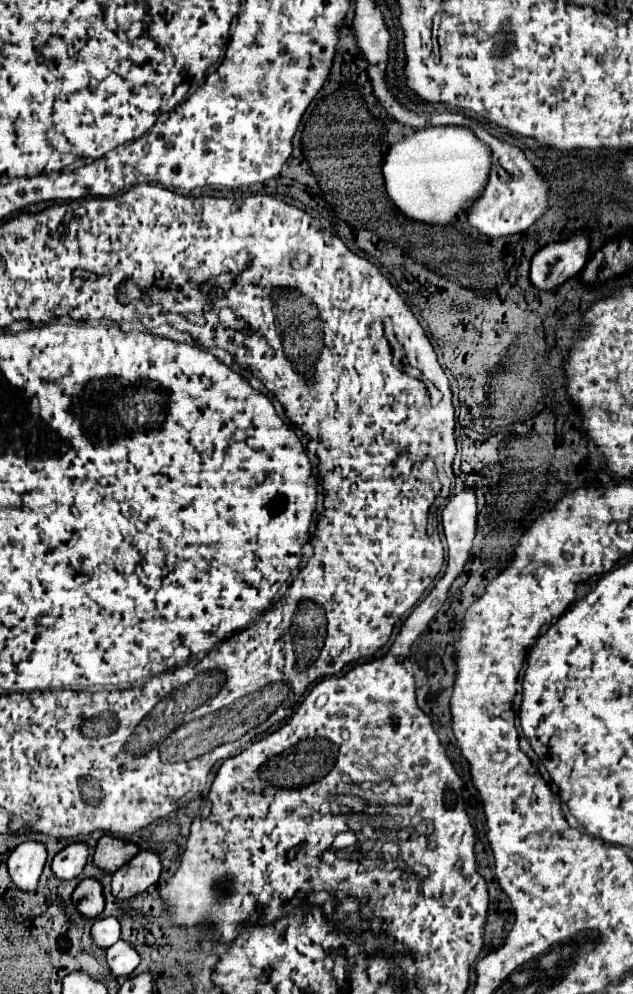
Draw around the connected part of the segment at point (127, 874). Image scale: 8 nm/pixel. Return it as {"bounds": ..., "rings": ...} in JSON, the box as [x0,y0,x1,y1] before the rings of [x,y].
{"bounds":[111,852,159,900],"rings":[[[139,852],[127,866],[113,874],[111,892],[117,900],[129,900],[155,884],[159,880],[159,874],[159,856],[153,852]]]}

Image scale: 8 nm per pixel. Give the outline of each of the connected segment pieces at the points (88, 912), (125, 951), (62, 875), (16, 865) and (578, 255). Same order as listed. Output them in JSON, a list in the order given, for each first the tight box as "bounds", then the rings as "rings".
[{"bounds":[73,878,105,920],"rings":[[[91,878],[83,880],[73,892],[73,904],[83,918],[89,918],[89,920],[97,918],[105,906],[101,884]]]},{"bounds":[107,940,139,978],"rings":[[[119,940],[111,950],[107,950],[107,964],[113,976],[127,978],[139,966],[139,954],[125,940]]]},{"bounds":[51,842,89,880],"rings":[[[83,842],[69,844],[67,848],[63,848],[53,858],[53,864],[51,864],[53,876],[57,880],[73,880],[73,878],[77,878],[83,872],[83,868],[87,864],[87,858],[89,858],[87,844],[83,844]]]},{"bounds":[7,842,47,892],"rings":[[[23,842],[9,854],[9,860],[7,860],[9,876],[17,890],[21,892],[37,890],[45,858],[47,858],[47,852],[41,842]]]},{"bounds":[529,232,589,292],"rings":[[[579,232],[563,242],[541,248],[531,260],[529,280],[537,290],[553,292],[575,278],[587,264],[589,232]]]}]

